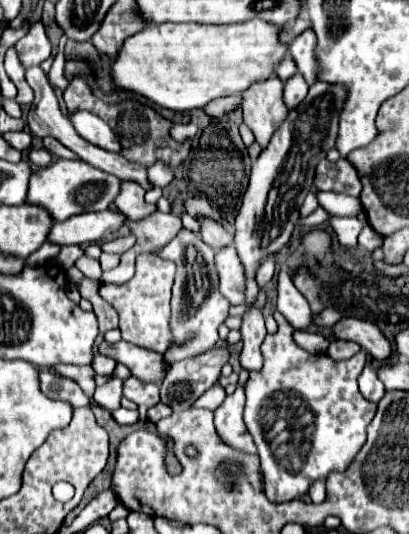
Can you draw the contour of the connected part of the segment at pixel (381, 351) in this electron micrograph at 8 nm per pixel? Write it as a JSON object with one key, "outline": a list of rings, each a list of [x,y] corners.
{"outline":[[[344,318],[334,326],[334,336],[340,340],[358,342],[376,362],[386,362],[392,356],[390,340],[380,332],[380,328],[368,320]]]}

